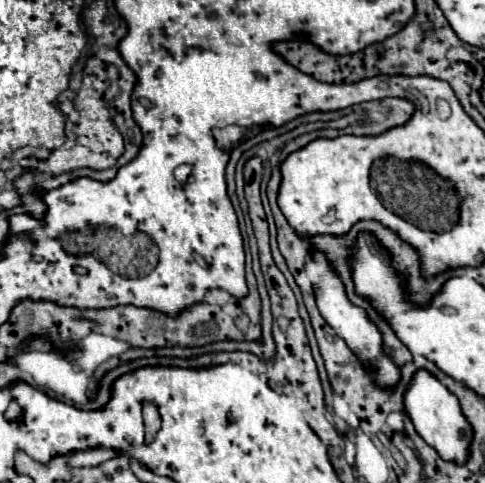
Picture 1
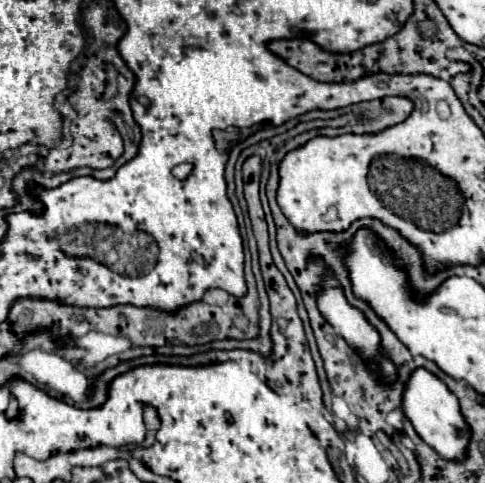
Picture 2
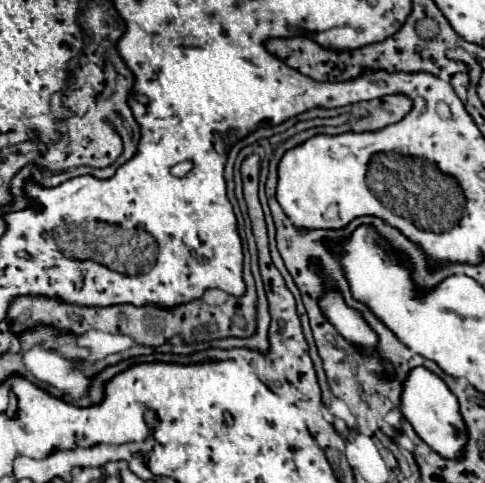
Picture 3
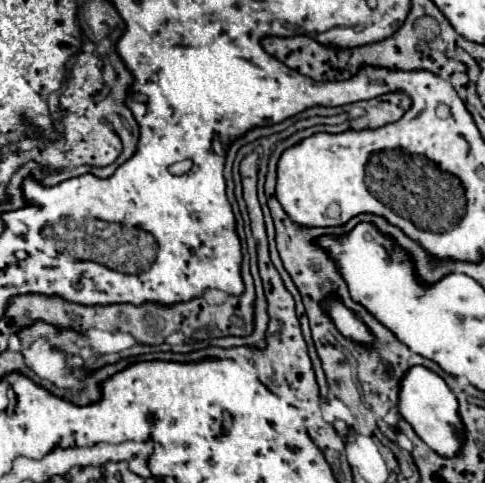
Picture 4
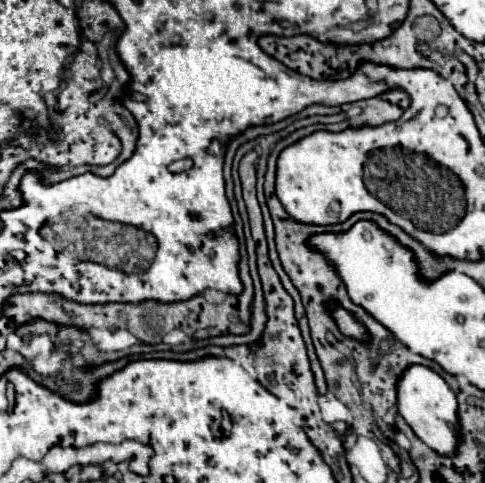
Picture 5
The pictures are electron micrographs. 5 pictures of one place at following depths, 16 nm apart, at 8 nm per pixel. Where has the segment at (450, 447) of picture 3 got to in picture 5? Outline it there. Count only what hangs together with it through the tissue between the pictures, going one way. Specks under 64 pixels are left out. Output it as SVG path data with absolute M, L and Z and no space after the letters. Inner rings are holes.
M412 364L402 372L396 388L398 388L396 390L398 414L414 430L414 434L438 454L448 454L448 456L454 454L458 444L458 416L456 416L458 404L454 392L448 388L444 378L436 374L432 368L426 368L422 364Z

